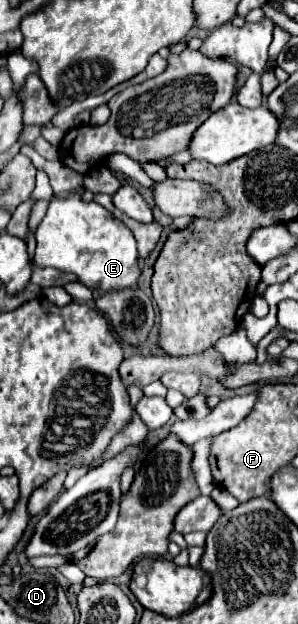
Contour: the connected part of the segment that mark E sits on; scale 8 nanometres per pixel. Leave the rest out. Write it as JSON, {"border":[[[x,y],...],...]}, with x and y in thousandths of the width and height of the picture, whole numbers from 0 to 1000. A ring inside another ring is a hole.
{"border":[[[268,314],[168,324],[148,353],[121,365],[121,388],[114,423],[128,429],[174,426],[208,436],[235,436],[309,465],[423,465],[456,458],[477,439],[443,372],[409,356],[396,365],[389,349],[356,333],[322,324],[289,327]]]}

